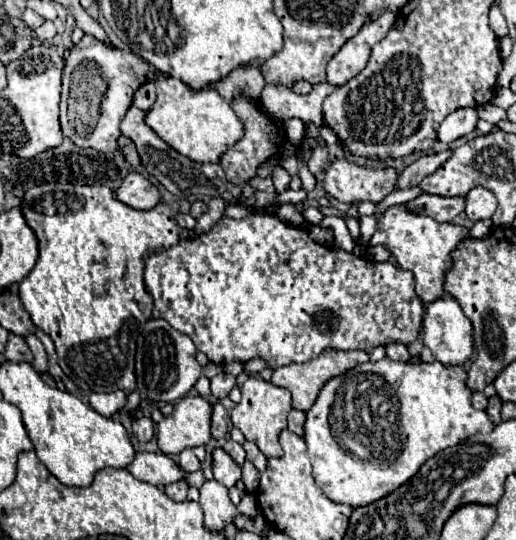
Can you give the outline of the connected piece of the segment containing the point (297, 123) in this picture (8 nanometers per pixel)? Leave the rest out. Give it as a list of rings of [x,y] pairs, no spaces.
[[[289,119],[283,123],[283,131],[287,135],[287,139],[293,143],[293,145],[299,145],[299,141],[303,139],[305,135],[305,123],[301,119]]]

